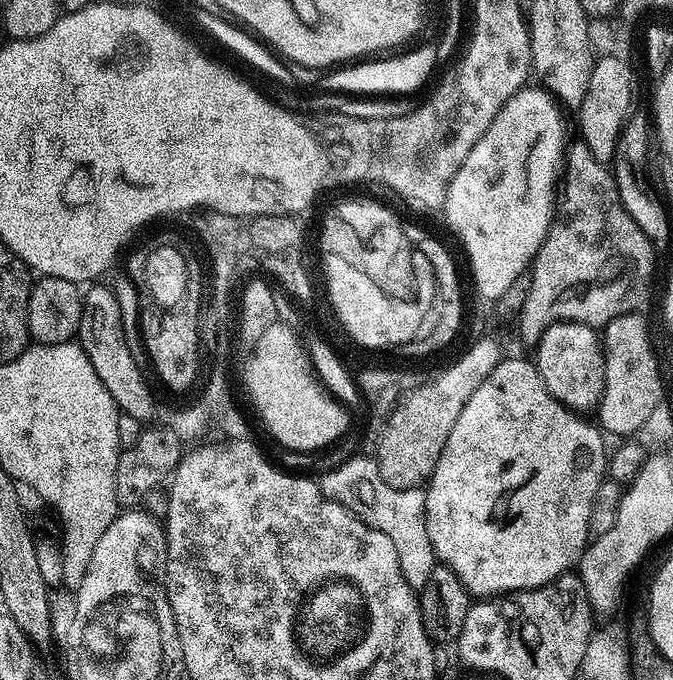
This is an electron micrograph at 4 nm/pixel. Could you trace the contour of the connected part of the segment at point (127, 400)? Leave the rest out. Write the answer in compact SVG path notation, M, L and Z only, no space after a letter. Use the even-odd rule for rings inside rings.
M100 286L89 287L92 289L89 292L87 289L83 293L84 313L82 314L82 322L78 333L79 346L86 354L86 358L90 358L90 366L94 366L94 374L98 374L98 378L102 378L102 386L106 386L106 390L110 390L110 398L114 398L116 407L121 412L130 414L130 418L138 418L142 422L151 421L157 415L158 402L152 397L152 392L148 389L143 374L140 373L141 365L130 354L130 346L126 346L126 334L122 326L122 310L118 310L118 302L116 296L112 293L111 287L96 287Z

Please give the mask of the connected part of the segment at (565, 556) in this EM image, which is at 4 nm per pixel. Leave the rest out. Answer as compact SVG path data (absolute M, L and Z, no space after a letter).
M501 359L498 366L470 394L470 402L462 406L462 414L458 414L458 422L454 422L454 430L450 430L450 438L446 438L446 446L438 458L438 466L434 466L431 478L428 479L424 494L424 517L426 530L430 534L430 542L434 546L437 561L453 571L461 580L462 586L472 598L496 598L501 594L524 592L527 588L540 588L563 576L568 568L577 563L590 543L590 506L594 506L594 494L598 494L598 486L606 479L606 448L601 429L595 423L587 424L565 404L558 403L546 390L535 363L528 360Z

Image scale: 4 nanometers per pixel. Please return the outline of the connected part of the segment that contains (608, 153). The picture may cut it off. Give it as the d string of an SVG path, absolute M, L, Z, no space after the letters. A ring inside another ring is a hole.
M600 56L595 61L593 73L590 74L589 89L586 90L585 97L582 98L578 107L578 113L580 113L579 139L586 146L590 146L590 154L594 154L594 158L598 162L606 165L611 165L612 159L617 159L620 136L634 108L634 105L632 105L632 68L626 61L627 59L624 56Z

